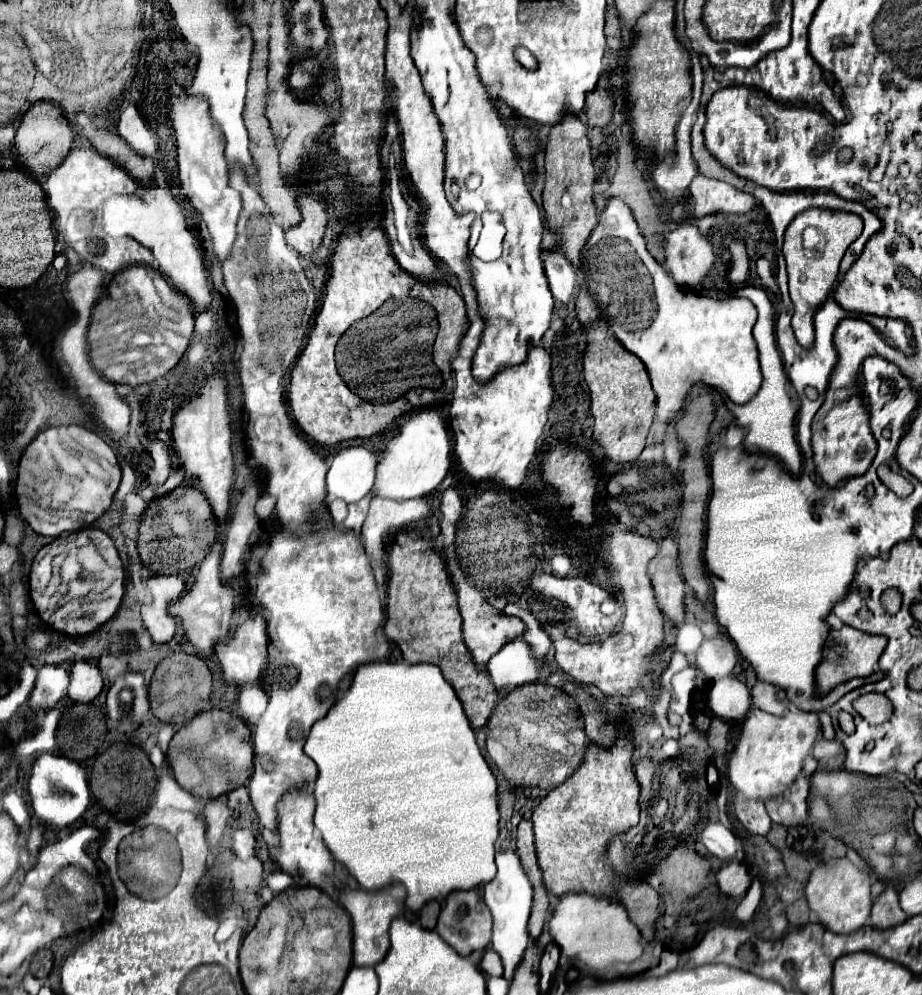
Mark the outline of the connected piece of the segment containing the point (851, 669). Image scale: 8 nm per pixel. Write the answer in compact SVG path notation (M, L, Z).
M843 627L841 631L835 631L833 633L833 639L835 639L835 647L833 651L827 655L825 661L821 661L817 665L817 671L815 671L815 677L817 677L817 693L819 697L827 695L833 687L837 687L839 683L845 683L845 681L851 681L855 677L869 677L873 673L873 667L875 663L879 661L885 645L887 645L887 639L881 637L881 635L869 635L869 633L861 633L853 627Z

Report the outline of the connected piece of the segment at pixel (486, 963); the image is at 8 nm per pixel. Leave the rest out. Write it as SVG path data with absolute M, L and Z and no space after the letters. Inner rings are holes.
M485 949L485 953L483 953L483 959L481 959L481 969L483 969L487 975L501 977L501 975L503 975L501 957L499 957L499 955L497 955L493 949Z

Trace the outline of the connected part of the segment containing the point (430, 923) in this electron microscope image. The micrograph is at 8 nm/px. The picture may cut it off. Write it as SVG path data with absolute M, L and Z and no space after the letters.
M427 903L427 905L421 909L421 913L419 913L419 921L421 921L421 925L427 927L427 929L433 929L435 923L437 923L439 909L441 909L439 903Z

